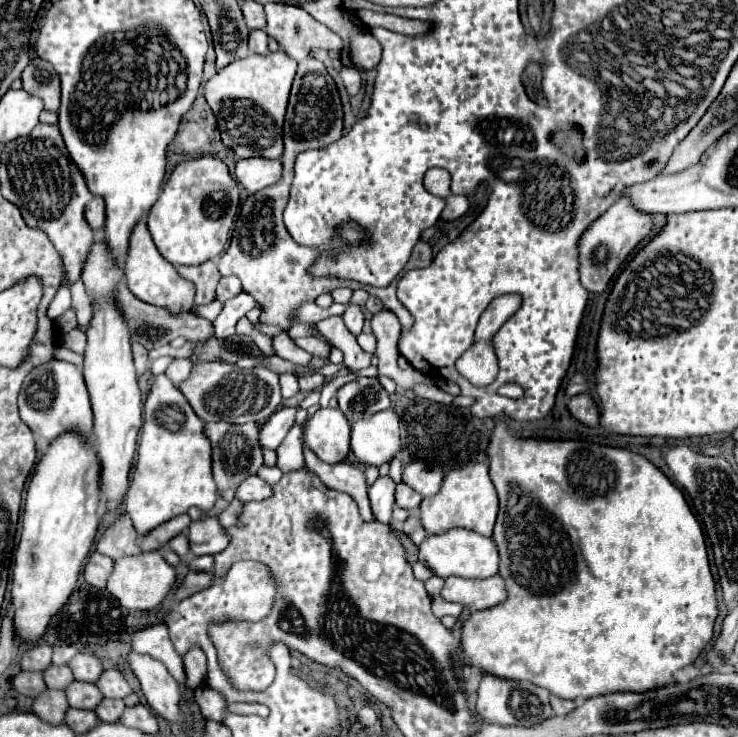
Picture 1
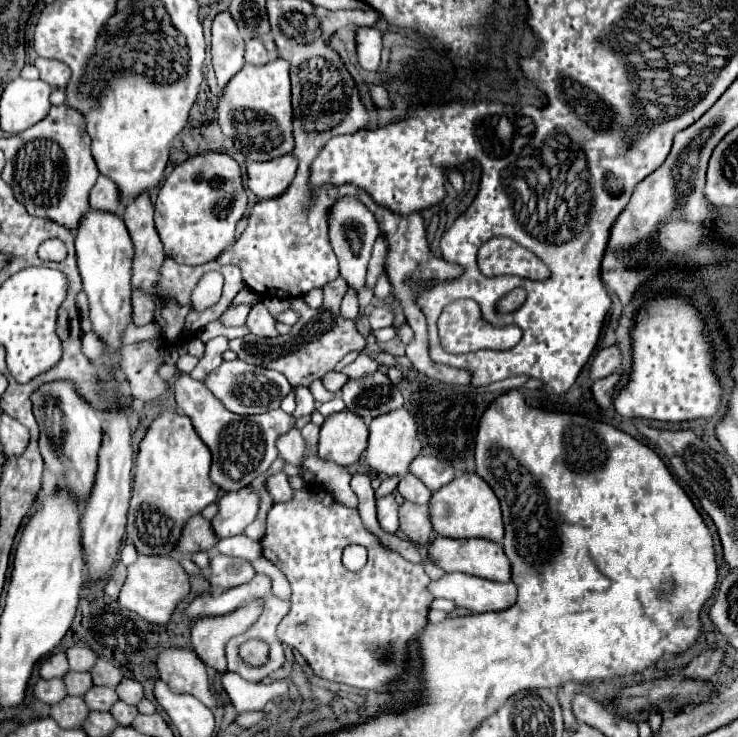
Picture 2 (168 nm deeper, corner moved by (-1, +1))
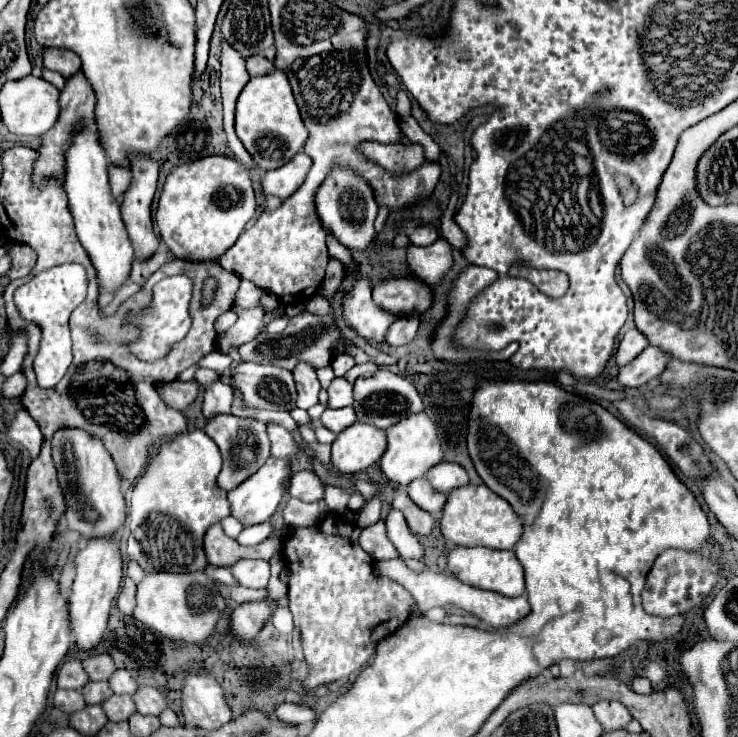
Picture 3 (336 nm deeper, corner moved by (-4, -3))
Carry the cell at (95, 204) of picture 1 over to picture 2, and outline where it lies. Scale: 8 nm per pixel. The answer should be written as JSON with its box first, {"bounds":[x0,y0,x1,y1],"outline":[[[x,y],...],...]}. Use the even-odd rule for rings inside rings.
{"bounds":[89,176,123,216],"outline":[[[99,176],[97,184],[93,186],[93,190],[89,194],[89,202],[91,202],[93,210],[111,212],[111,214],[117,214],[117,216],[121,216],[121,212],[123,212],[123,206],[119,202],[117,186],[105,176]]]}

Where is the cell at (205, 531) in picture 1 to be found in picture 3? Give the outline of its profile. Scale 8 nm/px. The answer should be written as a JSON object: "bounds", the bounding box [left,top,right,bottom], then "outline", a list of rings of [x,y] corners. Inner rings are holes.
{"bounds":[228,456,292,526],"outline":[[[270,456],[266,460],[266,464],[256,474],[252,474],[238,488],[228,492],[228,500],[230,500],[230,506],[232,506],[232,516],[238,518],[244,526],[252,526],[252,524],[260,524],[260,522],[270,520],[270,516],[278,510],[278,506],[282,502],[282,496],[288,488],[290,474],[292,474],[292,470],[288,466],[288,460]]]}

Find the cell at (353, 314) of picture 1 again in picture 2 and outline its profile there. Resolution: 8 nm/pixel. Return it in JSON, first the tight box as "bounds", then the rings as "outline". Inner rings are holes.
{"bounds":[329,198,379,294],"outline":[[[343,198],[329,214],[329,238],[331,238],[331,246],[339,258],[339,268],[341,268],[341,278],[347,282],[347,286],[351,290],[355,290],[355,294],[359,294],[365,288],[365,272],[367,272],[367,262],[371,258],[371,250],[373,244],[379,236],[379,228],[377,222],[373,218],[373,214],[369,214],[369,210],[353,200],[353,198]]]}

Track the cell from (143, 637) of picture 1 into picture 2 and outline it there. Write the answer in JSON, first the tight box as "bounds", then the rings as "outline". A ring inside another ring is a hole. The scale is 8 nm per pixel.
{"bounds":[155,648,215,710],"outline":[[[161,648],[155,660],[159,676],[173,692],[185,692],[199,698],[207,708],[215,710],[215,696],[205,664],[191,648]]]}

